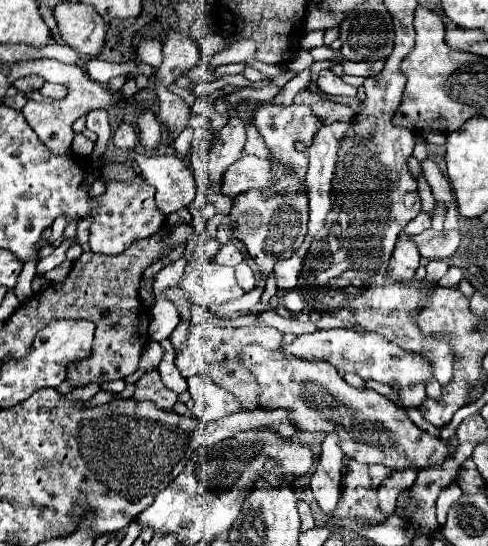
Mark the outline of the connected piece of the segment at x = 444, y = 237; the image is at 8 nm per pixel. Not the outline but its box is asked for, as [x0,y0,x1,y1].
[413,229,459,259]

